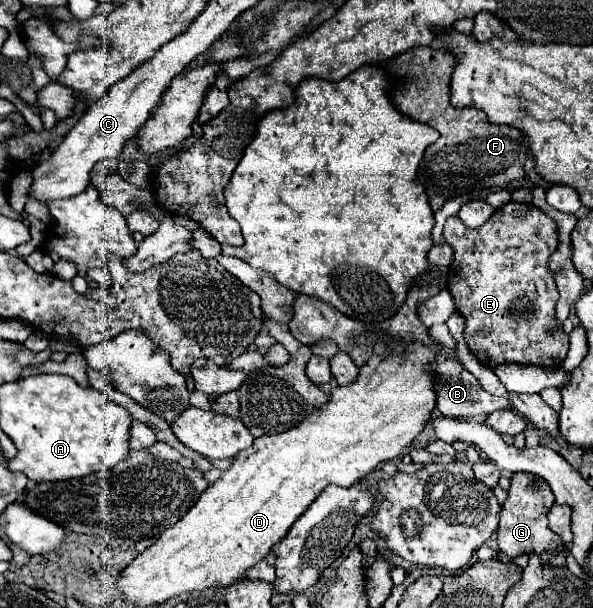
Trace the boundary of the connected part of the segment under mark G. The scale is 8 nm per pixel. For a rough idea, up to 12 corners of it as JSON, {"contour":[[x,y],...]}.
{"contour":[[518,472],[502,504],[498,548],[566,566],[566,544],[550,530],[554,494]]}

